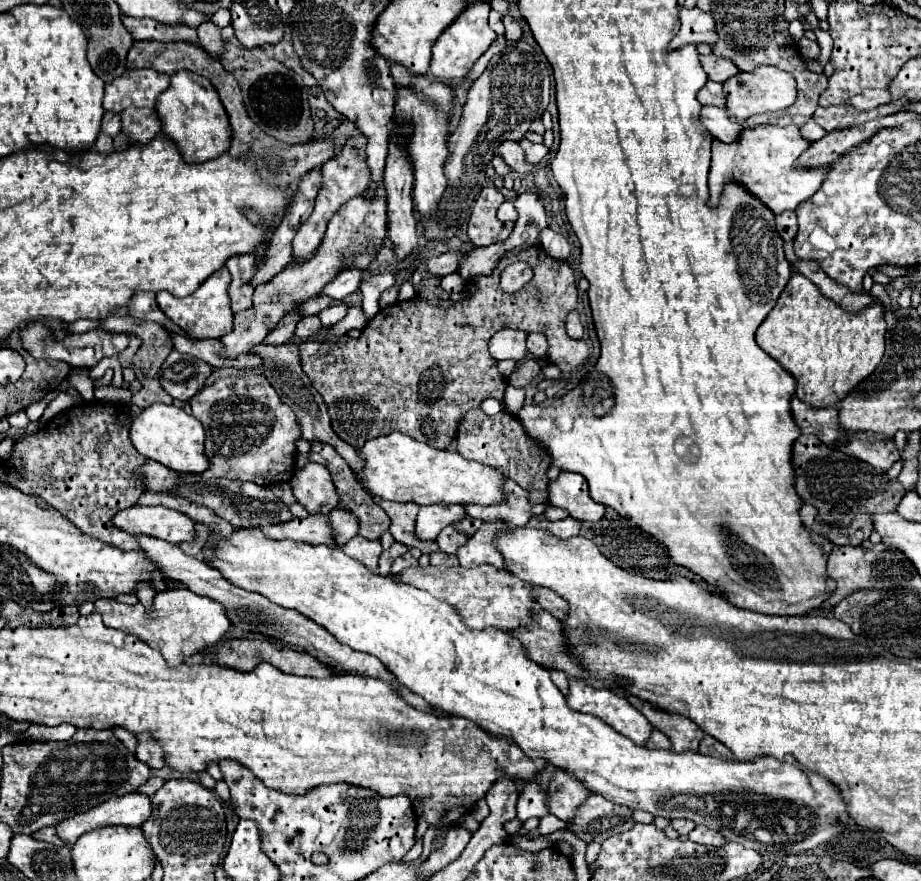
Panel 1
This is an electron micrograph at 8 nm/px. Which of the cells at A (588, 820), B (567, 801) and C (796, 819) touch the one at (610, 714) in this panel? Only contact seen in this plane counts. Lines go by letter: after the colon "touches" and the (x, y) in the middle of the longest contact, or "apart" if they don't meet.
A: apart
B: apart
C: touches (603, 721)

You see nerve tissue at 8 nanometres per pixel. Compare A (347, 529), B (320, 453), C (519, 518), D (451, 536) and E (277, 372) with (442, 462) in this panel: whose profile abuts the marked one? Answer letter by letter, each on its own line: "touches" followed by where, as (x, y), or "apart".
A: apart
B: touches (363, 485)
C: touches (493, 504)
D: apart
E: touches (363, 459)

